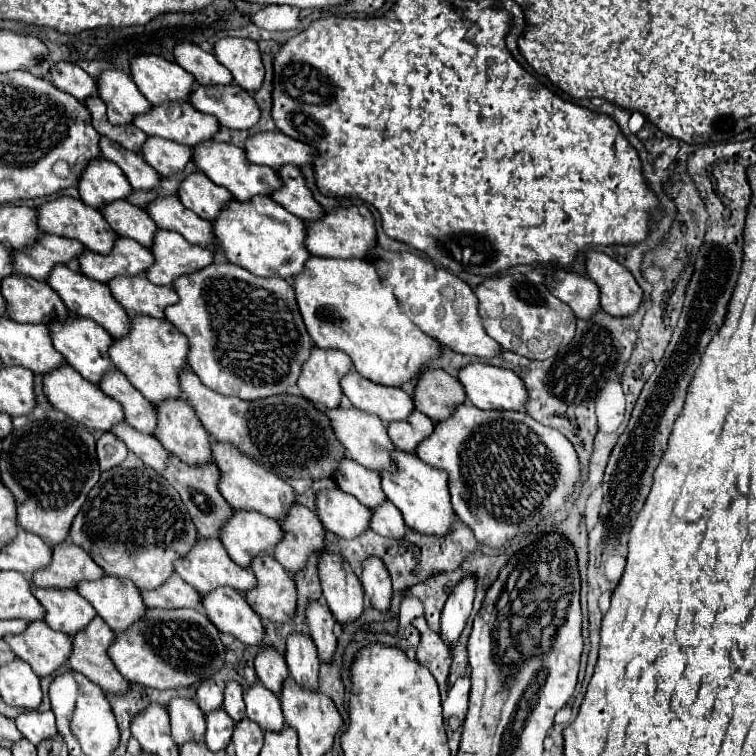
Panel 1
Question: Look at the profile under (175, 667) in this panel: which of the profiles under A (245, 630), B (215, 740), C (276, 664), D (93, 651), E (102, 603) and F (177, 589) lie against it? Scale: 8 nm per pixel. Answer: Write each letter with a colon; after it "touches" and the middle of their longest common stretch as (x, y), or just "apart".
A: touches (210, 619)
B: apart
C: apart
D: touches (114, 662)
E: touches (134, 623)
F: touches (174, 608)

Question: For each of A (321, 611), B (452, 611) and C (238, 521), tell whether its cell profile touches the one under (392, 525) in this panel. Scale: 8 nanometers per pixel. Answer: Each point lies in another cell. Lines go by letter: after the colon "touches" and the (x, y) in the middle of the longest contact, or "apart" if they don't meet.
A: apart
B: apart
C: apart

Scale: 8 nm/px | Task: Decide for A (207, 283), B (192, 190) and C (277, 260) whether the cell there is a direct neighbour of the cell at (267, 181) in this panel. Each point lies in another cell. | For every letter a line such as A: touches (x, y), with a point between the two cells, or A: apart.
A: apart
B: touches (217, 184)
C: touches (252, 199)

